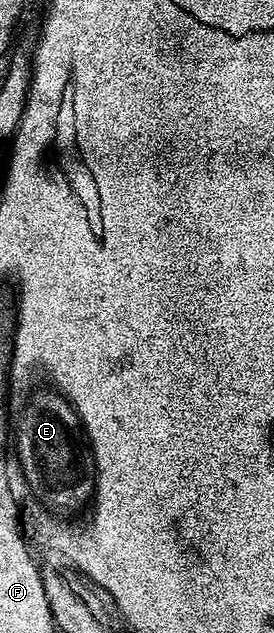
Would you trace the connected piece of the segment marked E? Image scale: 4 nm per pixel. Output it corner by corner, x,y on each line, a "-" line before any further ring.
59,391
52,393
36,393
28,401
28,406
20,413
20,422
16,425
16,457
20,460
20,469
28,480
33,491
60,515
70,515
93,500
96,490
96,464
92,458
92,450
84,435
84,427
76,408
68,402
68,398

